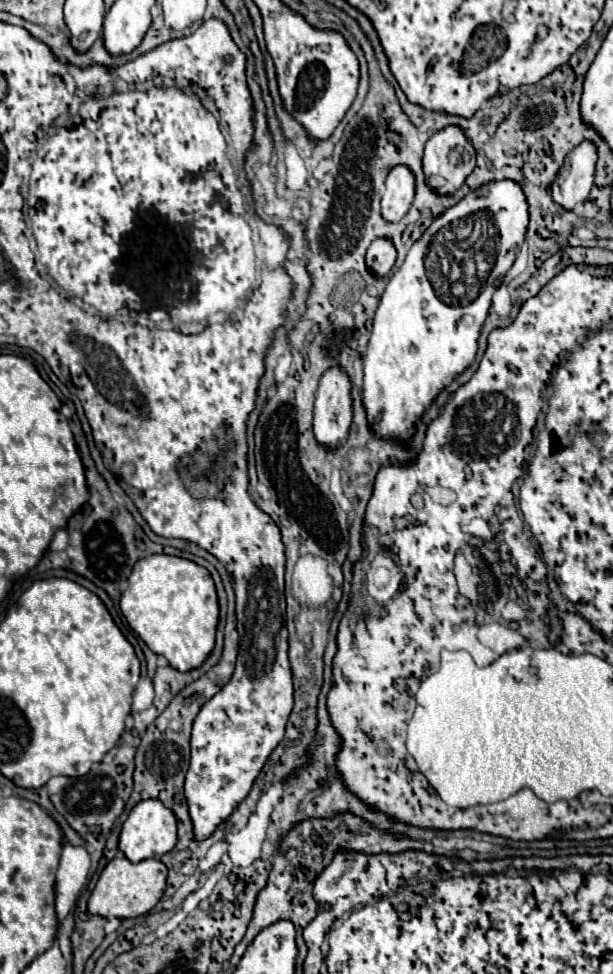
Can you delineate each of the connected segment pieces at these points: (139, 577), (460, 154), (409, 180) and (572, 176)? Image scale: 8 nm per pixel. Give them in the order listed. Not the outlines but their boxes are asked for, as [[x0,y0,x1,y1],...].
[[121,555,219,671],[423,127,475,195],[381,165,415,223],[551,141,597,211]]

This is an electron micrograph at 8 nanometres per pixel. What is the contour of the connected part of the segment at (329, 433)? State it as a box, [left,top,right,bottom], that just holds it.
[313,369,351,451]

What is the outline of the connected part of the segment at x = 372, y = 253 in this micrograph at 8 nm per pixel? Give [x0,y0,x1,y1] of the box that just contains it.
[365,239,397,279]

